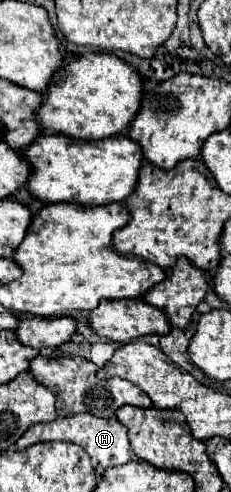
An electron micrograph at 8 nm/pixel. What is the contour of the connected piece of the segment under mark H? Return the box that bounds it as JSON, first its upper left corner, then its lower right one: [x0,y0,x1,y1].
[16,413,132,469]

